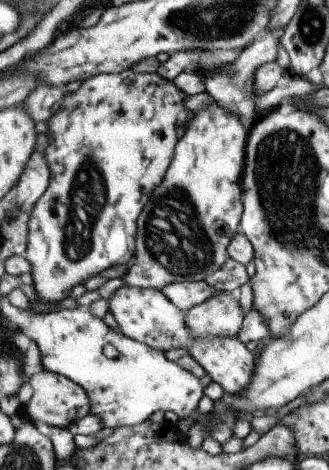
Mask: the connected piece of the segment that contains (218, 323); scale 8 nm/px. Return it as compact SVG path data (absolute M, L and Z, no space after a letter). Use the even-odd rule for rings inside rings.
M221 293L187 311L186 323L193 337L237 337L245 317L237 293Z

